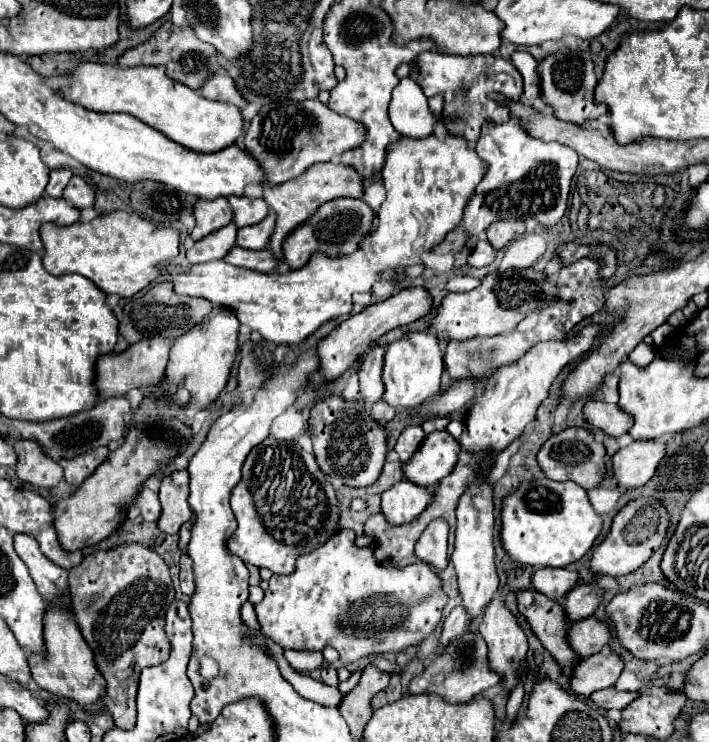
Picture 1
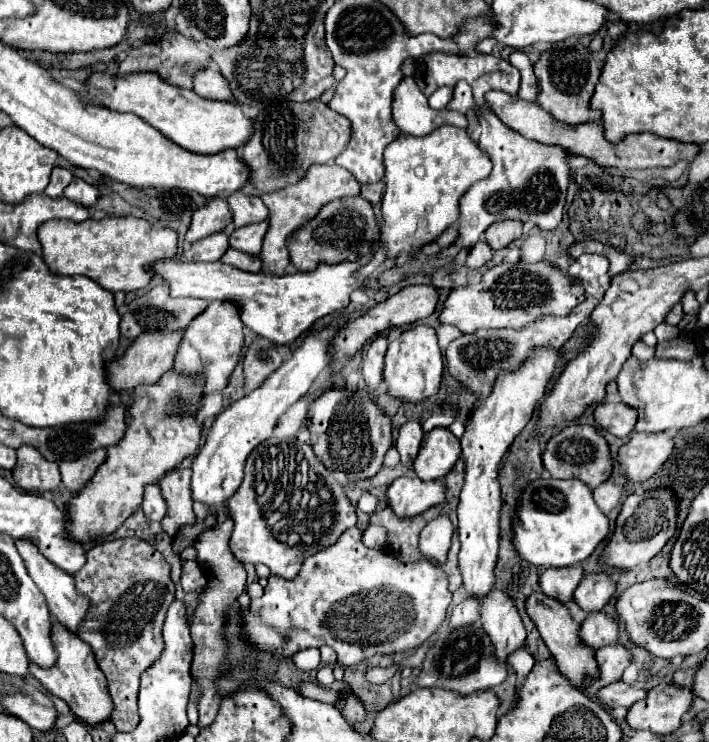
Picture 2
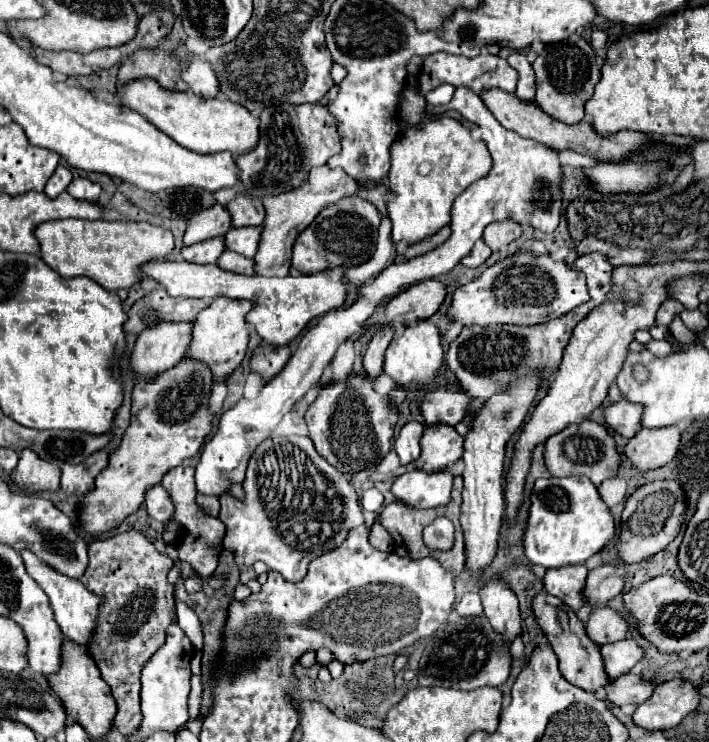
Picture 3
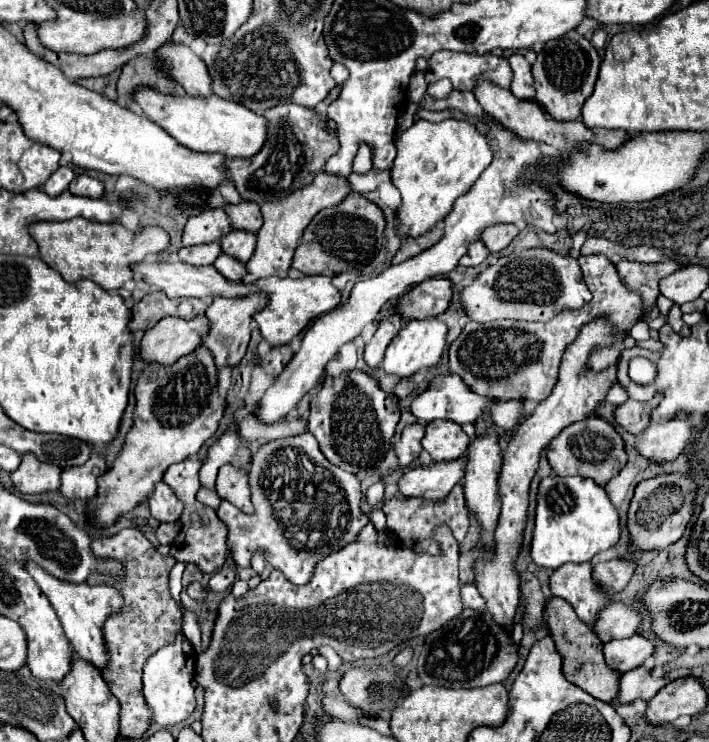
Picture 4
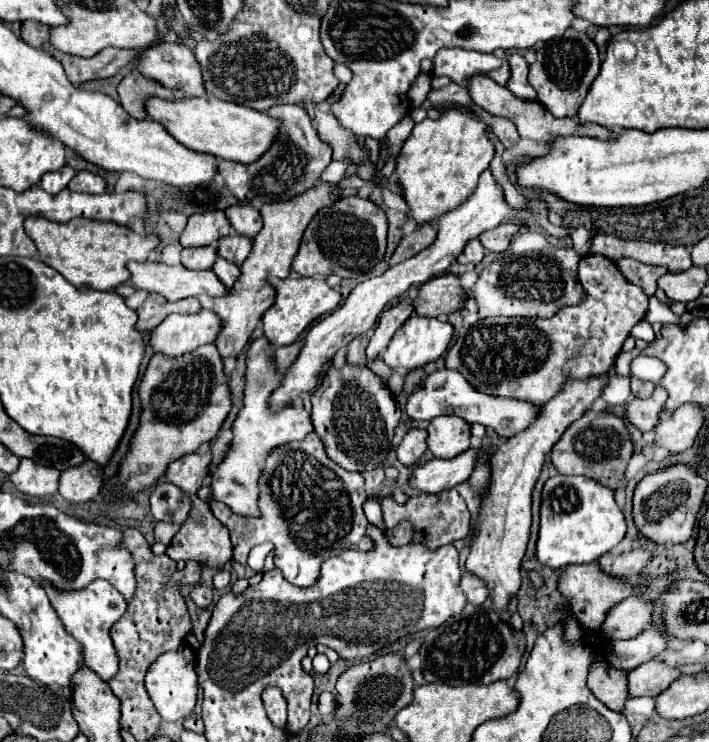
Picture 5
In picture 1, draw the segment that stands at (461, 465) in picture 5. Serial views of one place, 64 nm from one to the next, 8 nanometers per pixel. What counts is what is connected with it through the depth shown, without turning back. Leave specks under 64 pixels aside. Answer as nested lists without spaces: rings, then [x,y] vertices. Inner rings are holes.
[[[400,480],[382,494],[382,512],[390,524],[412,522],[432,502],[434,488],[418,486],[410,480]]]

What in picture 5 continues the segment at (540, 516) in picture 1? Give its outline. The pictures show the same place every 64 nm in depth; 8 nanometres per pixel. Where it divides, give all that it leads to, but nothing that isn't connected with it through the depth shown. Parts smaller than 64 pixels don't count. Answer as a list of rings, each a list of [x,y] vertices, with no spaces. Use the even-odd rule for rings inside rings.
[[[552,476],[542,490],[542,520],[536,556],[550,568],[596,562],[622,542],[626,520],[614,500],[614,490],[586,476]]]

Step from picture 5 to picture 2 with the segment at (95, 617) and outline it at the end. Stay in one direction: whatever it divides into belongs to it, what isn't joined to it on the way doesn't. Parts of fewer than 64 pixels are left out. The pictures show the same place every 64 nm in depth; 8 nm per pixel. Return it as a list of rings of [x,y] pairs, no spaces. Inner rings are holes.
[[[16,542],[16,548],[18,548],[18,554],[22,556],[24,564],[26,564],[26,570],[30,574],[30,578],[36,582],[36,586],[42,590],[42,594],[46,596],[46,602],[48,602],[48,608],[54,616],[54,620],[62,626],[66,626],[66,630],[70,630],[72,634],[78,634],[80,630],[80,624],[88,612],[88,606],[90,606],[90,600],[80,594],[76,590],[76,582],[74,582],[74,576],[68,576],[66,572],[60,572],[60,568],[56,568],[52,562],[44,560],[44,556],[40,556],[40,552],[36,552],[36,546],[34,544],[28,544],[28,542]]]

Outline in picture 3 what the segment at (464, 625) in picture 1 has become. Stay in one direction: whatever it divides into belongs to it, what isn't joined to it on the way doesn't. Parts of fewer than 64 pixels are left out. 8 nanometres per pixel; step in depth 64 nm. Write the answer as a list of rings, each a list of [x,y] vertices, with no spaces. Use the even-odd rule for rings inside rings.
[[[466,592],[462,596],[462,600],[458,602],[456,610],[458,610],[460,616],[478,616],[478,614],[482,614],[482,602],[480,602],[478,592]]]

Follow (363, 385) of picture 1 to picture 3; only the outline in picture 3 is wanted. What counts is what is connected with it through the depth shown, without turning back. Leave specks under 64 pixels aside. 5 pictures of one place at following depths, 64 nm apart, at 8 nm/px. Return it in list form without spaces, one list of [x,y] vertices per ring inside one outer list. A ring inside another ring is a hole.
[[[384,324],[378,328],[374,338],[368,342],[366,352],[364,352],[364,368],[368,378],[378,378],[382,374],[382,364],[384,364],[384,352],[394,338],[394,324]]]

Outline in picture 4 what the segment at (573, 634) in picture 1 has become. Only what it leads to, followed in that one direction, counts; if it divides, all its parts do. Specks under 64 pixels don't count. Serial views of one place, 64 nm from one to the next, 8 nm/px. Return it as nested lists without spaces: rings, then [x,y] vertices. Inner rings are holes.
[[[612,602],[604,612],[600,612],[600,620],[594,624],[594,632],[602,642],[610,642],[614,638],[630,638],[636,634],[638,626],[642,622],[642,614],[624,604],[624,602]]]

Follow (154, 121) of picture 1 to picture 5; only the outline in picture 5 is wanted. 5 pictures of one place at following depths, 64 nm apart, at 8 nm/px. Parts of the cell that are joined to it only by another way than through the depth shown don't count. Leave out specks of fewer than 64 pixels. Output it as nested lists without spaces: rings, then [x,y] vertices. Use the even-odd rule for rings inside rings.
[[[200,96],[200,98],[184,98],[176,102],[166,100],[150,100],[146,104],[148,116],[160,122],[180,144],[201,153],[209,153],[222,160],[232,160],[240,164],[252,164],[268,148],[276,142],[280,134],[280,120],[270,118],[264,112],[256,112],[252,108],[244,108],[240,104],[230,104],[224,100],[216,100],[214,96]]]

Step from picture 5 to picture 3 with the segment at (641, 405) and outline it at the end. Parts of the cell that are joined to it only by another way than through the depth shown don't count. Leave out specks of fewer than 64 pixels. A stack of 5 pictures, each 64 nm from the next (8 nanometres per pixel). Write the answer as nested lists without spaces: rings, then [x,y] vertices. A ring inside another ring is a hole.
[[[620,400],[612,406],[608,406],[604,410],[604,418],[606,418],[606,424],[626,436],[626,438],[632,438],[638,430],[640,430],[640,422],[642,422],[642,406],[640,404],[634,404],[634,402],[628,402],[628,400]]]

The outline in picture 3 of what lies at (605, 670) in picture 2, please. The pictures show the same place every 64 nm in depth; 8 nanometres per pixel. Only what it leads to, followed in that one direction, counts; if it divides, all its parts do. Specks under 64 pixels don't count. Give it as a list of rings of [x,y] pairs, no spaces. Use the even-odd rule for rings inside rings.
[[[620,640],[602,646],[602,658],[606,672],[612,680],[626,674],[632,666],[636,666],[644,658],[644,648],[638,646],[636,640]]]

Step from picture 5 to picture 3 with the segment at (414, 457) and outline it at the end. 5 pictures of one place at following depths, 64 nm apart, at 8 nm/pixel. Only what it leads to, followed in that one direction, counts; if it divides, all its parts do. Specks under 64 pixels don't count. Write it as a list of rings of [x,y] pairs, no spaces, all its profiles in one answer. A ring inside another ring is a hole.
[[[408,422],[400,430],[400,436],[394,442],[394,450],[400,458],[400,464],[410,464],[420,456],[422,430],[424,430],[424,424],[420,424],[420,422]]]

